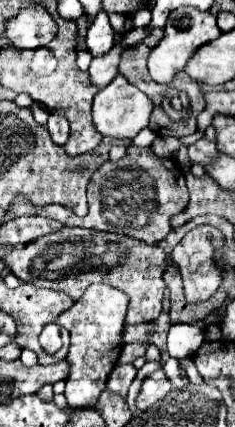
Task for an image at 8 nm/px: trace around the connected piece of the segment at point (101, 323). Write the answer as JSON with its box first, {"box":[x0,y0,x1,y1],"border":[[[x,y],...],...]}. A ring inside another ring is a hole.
{"box":[58,283,128,407],"border":[[[104,283],[90,285],[84,295],[58,317],[60,327],[68,329],[72,343],[68,351],[68,363],[72,365],[70,377],[66,381],[66,399],[70,407],[94,407],[100,393],[106,389],[108,375],[112,373],[118,353],[122,351],[124,317],[128,309],[128,297],[120,289]]]}

